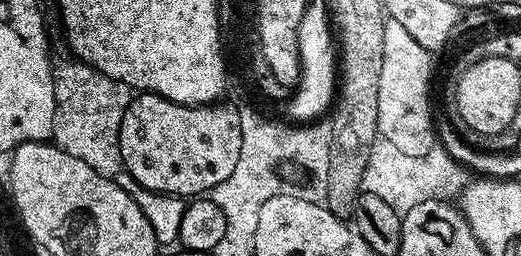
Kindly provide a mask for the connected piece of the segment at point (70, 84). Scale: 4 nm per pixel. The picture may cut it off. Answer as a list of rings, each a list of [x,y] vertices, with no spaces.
[[[77,59],[55,67],[53,143],[70,157],[80,158],[101,176],[111,178],[123,171],[119,132],[128,106],[136,98],[127,83],[108,78],[102,71]]]

